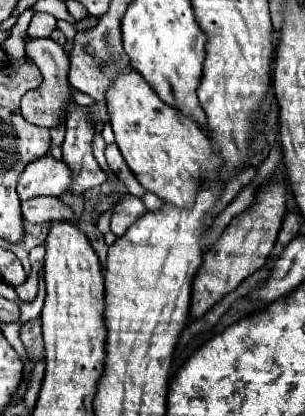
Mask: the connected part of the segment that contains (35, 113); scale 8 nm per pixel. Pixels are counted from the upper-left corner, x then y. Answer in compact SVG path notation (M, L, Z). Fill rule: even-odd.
M25 36L25 52L27 58L31 58L37 68L43 74L43 84L31 92L27 92L21 100L21 114L27 122L39 124L39 126L55 126L59 122L61 110L67 112L67 104L71 102L71 92L69 92L69 82L67 82L67 72L69 72L69 58L65 56L63 48L55 44L49 38L31 38Z

